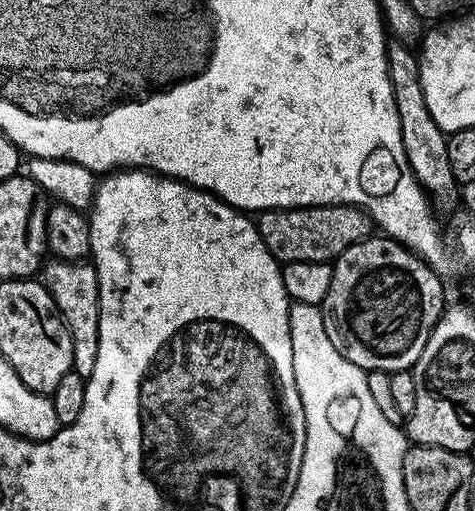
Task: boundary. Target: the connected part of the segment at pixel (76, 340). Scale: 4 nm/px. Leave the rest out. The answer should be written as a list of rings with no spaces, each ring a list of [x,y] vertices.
[[[53,258],[51,262],[43,264],[42,282],[72,335],[72,370],[87,377],[94,369],[94,361],[98,361],[100,290],[96,268],[88,261]]]

